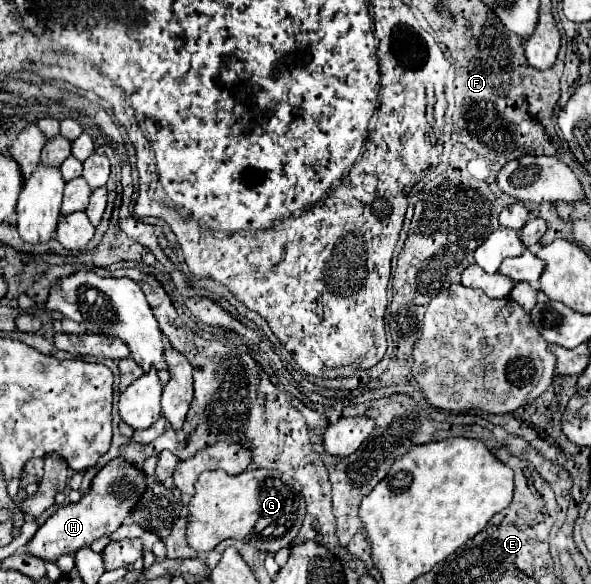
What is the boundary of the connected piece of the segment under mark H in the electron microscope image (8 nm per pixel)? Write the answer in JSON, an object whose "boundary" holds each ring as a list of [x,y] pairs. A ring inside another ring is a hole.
{"boundary":[[[111,460],[99,470],[91,482],[91,490],[79,502],[61,506],[53,516],[47,518],[45,524],[39,526],[37,534],[27,544],[27,554],[45,562],[55,562],[59,556],[75,554],[77,550],[91,546],[97,538],[109,536],[121,526],[133,504],[137,504],[141,492],[145,492],[145,484],[147,478],[133,468],[133,464],[125,464],[125,460]]]}

